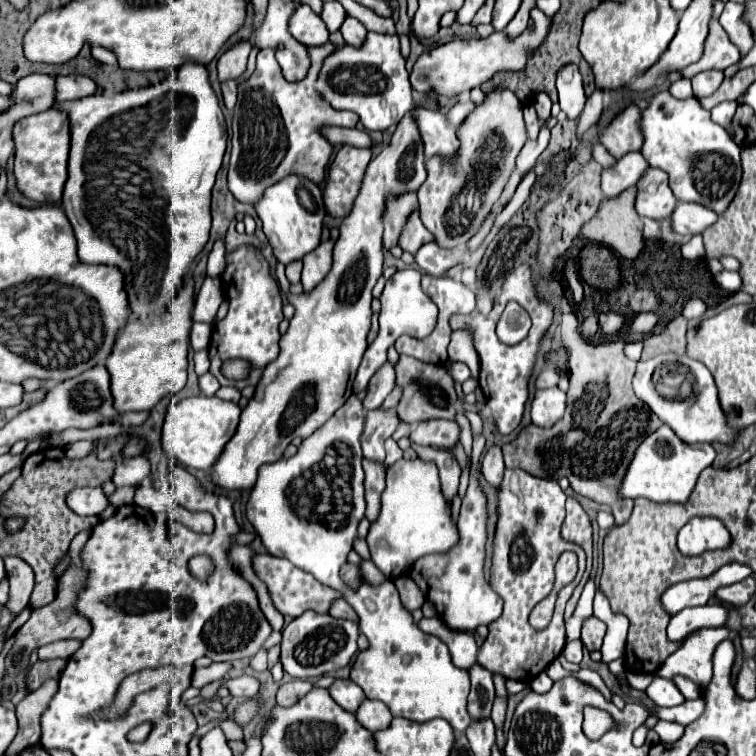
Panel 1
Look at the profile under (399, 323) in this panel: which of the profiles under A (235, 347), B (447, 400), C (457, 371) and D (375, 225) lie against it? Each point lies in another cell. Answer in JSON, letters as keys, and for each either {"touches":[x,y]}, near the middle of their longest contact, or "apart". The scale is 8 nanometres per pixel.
{"A":"apart","B":{"touches":[387,351]},"C":"apart","D":{"touches":[358,368]}}

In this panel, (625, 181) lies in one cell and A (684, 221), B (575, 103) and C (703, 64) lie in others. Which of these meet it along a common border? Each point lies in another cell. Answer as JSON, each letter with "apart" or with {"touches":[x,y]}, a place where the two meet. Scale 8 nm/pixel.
{"A":"apart","B":"apart","C":"apart"}

